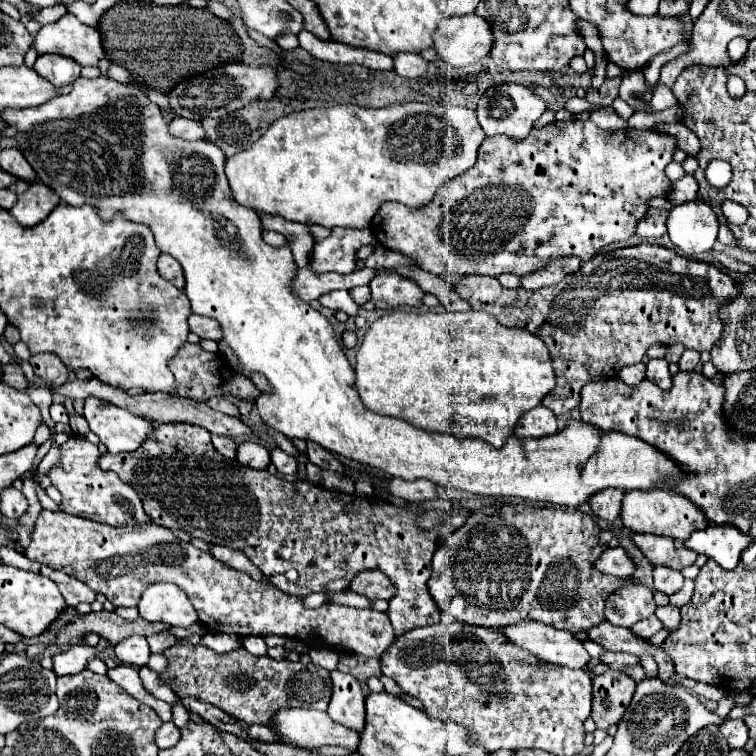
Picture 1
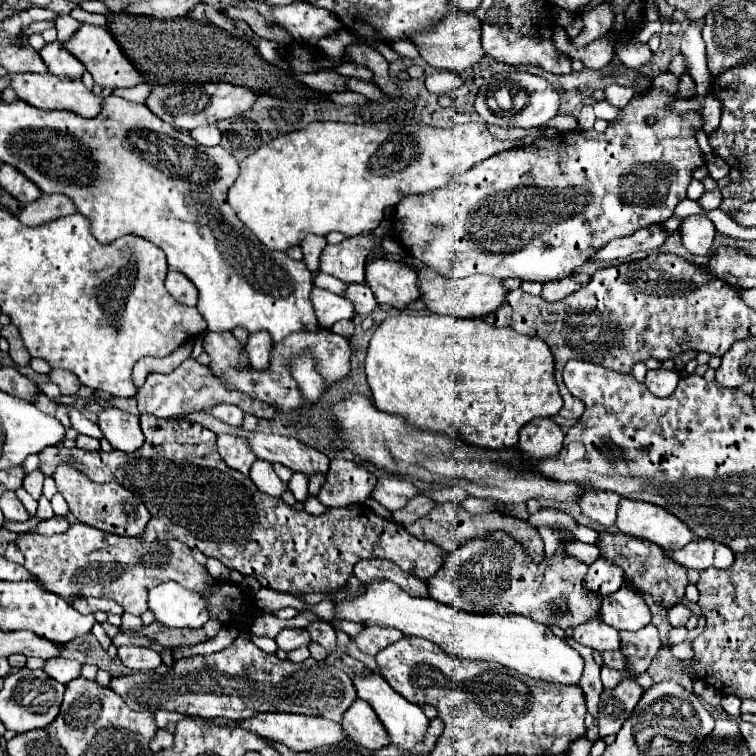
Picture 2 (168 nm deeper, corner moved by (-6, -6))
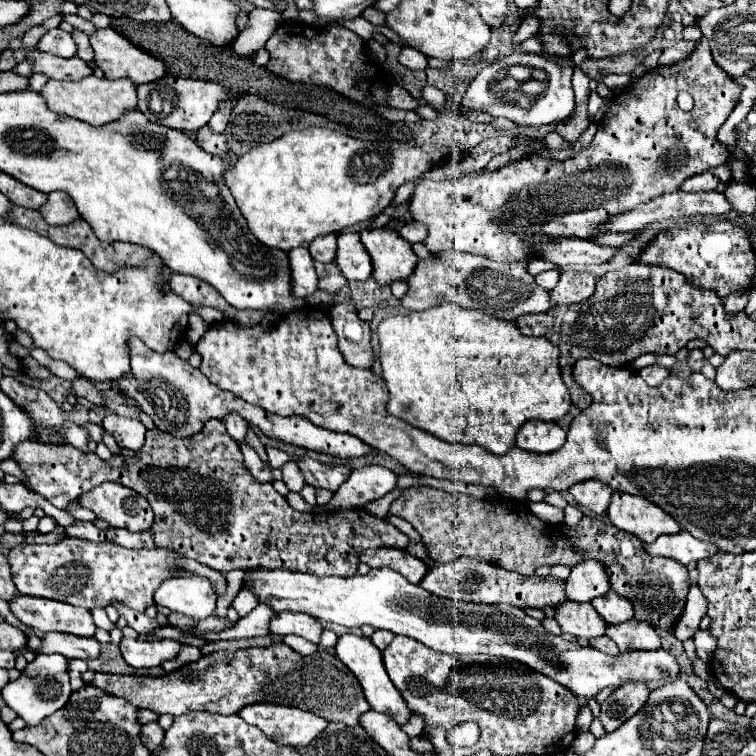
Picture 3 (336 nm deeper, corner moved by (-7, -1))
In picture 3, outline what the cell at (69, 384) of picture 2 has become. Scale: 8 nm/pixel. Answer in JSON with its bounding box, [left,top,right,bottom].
[72,376,102,404]

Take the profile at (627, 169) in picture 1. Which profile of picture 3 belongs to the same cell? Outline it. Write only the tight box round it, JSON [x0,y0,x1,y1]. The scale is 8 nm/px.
[410,38,740,264]

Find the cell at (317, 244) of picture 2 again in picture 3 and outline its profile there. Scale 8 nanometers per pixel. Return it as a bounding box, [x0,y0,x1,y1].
[310,234,336,262]

